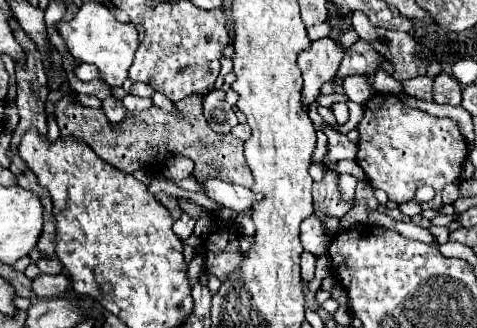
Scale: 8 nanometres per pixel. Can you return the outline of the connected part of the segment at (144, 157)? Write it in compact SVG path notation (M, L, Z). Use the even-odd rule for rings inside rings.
M188 96L182 104L176 104L182 116L164 112L158 106L152 106L144 112L132 112L118 128L112 128L102 108L88 108L62 98L56 104L56 122L60 126L60 136L72 136L86 142L104 162L114 168L132 174L136 170L148 170L150 166L160 166L168 156L188 156L194 160L194 178L206 180L206 176L218 176L220 180L252 186L252 172L244 160L244 142L232 134L216 134L208 126L202 114L202 100L198 96Z

